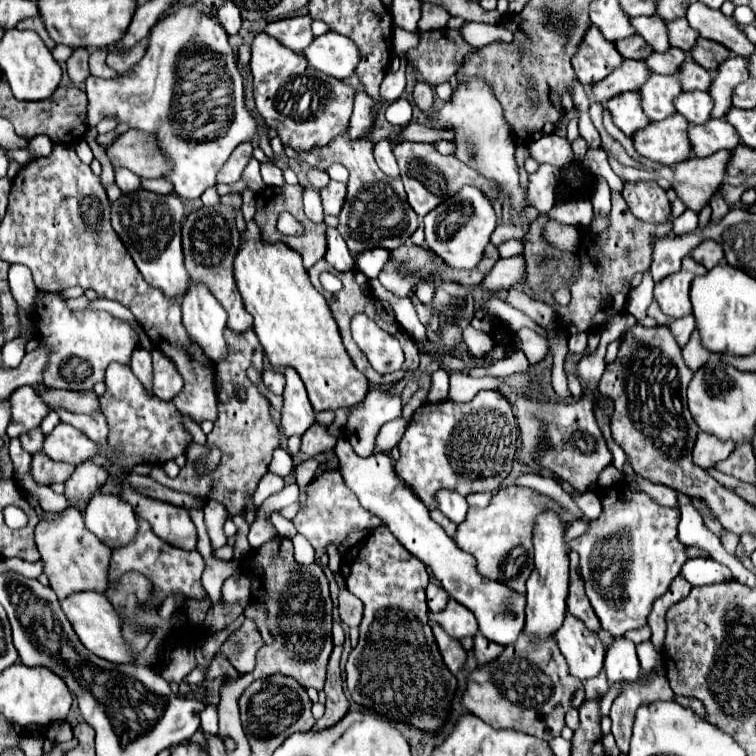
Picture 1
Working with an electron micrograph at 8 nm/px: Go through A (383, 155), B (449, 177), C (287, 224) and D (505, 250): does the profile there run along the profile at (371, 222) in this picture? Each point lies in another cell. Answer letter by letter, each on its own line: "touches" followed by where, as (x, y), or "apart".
A: touches (379, 166)
B: touches (407, 200)
C: apart
D: apart

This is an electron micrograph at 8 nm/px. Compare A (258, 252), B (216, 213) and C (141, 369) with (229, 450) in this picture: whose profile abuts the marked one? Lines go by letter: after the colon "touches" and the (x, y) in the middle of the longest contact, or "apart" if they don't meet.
A: touches (259, 342)
B: touches (239, 332)
C: apart

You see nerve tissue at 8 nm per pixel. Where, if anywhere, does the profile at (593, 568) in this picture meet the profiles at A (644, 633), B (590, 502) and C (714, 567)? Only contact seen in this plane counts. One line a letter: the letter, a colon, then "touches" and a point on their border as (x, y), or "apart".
A: touches (634, 629)
B: touches (601, 505)
C: touches (681, 566)

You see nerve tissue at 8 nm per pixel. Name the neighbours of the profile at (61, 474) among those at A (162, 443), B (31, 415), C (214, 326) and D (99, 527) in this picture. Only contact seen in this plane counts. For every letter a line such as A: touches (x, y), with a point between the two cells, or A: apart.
A: apart
B: apart
C: apart
D: apart

